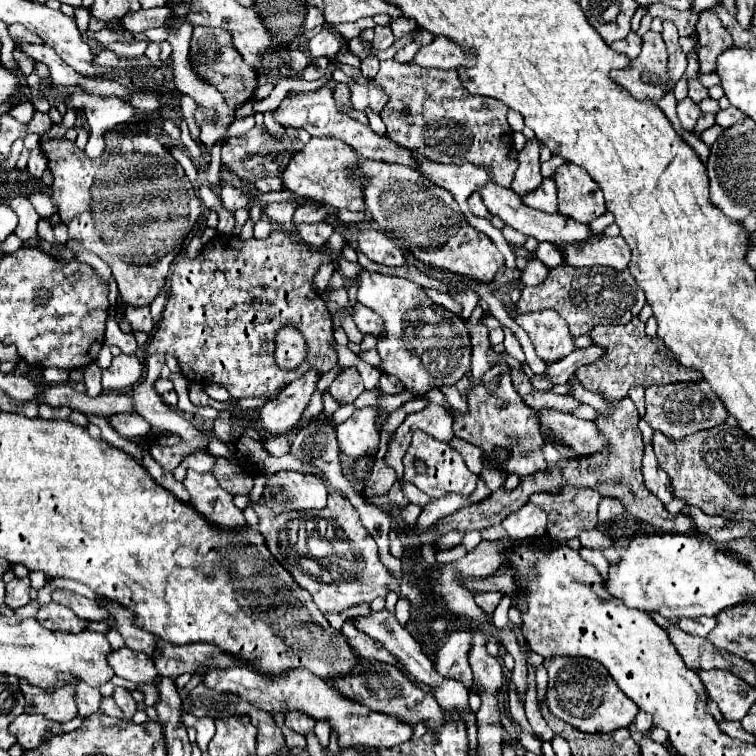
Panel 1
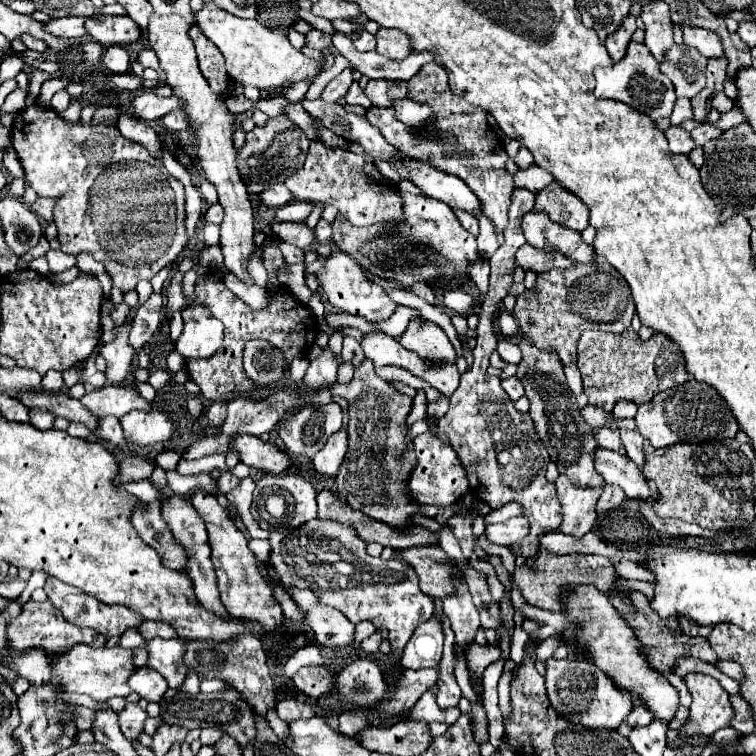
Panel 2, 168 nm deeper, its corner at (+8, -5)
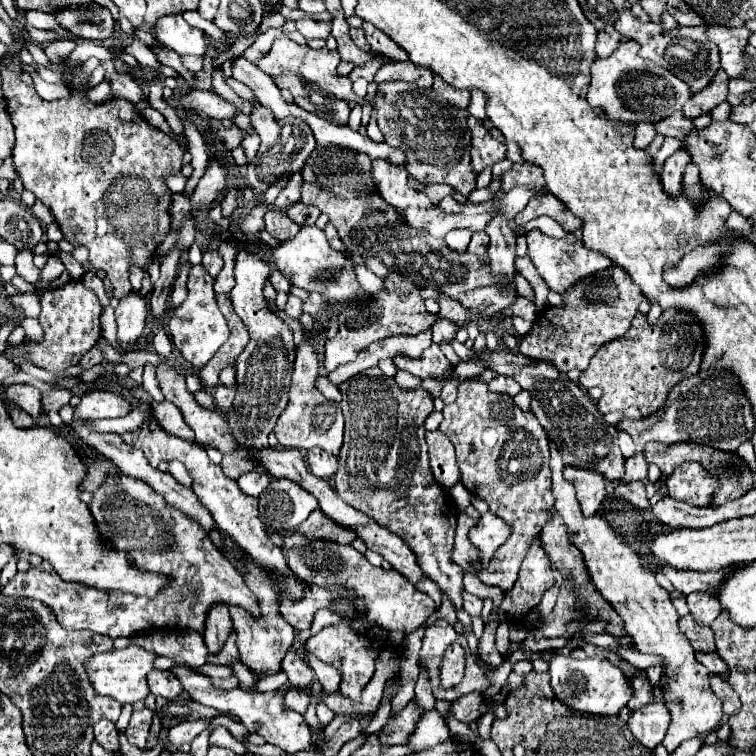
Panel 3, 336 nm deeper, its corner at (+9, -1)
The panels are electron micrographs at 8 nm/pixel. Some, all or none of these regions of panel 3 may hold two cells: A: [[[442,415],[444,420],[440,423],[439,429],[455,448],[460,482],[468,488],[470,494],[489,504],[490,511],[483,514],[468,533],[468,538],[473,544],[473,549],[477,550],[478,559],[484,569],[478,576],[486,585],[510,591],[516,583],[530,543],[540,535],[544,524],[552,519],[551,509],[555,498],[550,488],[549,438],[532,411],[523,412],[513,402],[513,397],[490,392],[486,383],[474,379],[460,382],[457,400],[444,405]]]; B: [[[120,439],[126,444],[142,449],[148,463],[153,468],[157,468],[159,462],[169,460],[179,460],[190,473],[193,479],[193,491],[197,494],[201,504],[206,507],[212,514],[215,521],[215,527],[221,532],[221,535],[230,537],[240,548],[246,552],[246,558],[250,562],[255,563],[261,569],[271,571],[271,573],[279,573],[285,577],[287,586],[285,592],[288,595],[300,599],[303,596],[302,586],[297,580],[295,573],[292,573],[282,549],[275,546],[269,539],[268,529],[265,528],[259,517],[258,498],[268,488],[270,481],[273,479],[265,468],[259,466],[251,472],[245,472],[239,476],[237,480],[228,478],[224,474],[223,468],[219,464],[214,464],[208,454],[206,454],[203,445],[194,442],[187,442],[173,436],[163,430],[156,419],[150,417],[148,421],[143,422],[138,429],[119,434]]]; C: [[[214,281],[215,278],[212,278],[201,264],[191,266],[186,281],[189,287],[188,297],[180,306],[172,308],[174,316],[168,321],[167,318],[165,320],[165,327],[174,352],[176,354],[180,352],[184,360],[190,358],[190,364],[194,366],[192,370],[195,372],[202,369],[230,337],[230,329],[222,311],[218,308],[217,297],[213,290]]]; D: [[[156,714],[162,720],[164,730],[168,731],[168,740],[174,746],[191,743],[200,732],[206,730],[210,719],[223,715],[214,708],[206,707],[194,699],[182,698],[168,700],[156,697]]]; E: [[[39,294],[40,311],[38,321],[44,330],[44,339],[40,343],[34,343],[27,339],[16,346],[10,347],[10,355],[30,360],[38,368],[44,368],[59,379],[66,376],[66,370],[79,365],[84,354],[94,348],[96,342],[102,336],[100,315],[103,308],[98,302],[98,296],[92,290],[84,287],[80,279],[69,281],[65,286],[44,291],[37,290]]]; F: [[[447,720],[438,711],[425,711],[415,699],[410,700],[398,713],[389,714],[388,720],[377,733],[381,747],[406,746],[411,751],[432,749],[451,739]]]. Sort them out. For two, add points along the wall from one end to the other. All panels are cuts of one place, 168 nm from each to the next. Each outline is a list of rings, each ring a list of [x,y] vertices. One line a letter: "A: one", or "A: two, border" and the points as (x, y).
A: two, border (490, 511), (495, 513), (509, 527), (510, 531), (505, 541), (483, 567)
B: two, border (237, 480), (237, 486), (241, 491), (257, 498)
C: one
D: two, border (209, 719), (196, 718), (184, 720), (168, 729)
E: one
F: two, border (424, 710), (416, 722), (415, 728), (407, 738), (406, 745)

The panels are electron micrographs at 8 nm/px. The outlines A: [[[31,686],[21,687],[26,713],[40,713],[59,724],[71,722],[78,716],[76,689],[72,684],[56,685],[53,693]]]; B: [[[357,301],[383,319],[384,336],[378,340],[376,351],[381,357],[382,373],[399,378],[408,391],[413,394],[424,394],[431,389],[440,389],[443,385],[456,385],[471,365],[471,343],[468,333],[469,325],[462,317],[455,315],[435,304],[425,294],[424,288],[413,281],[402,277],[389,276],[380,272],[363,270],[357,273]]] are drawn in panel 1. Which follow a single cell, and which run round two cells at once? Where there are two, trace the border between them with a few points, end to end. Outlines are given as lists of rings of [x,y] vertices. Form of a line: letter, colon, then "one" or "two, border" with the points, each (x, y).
A: one
B: one

